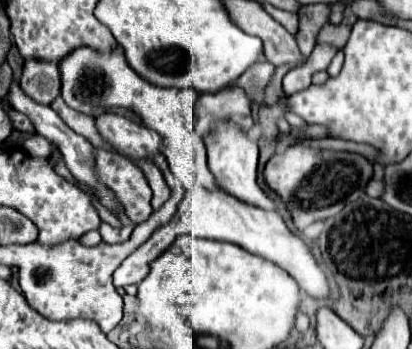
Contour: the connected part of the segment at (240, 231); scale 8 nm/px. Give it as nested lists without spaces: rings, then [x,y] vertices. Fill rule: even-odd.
[[[115,48],[111,54],[95,54],[95,50],[75,50],[71,58],[63,58],[59,70],[63,82],[61,96],[71,108],[93,118],[103,114],[105,106],[131,108],[141,116],[147,128],[157,130],[163,138],[165,146],[163,154],[167,158],[169,170],[185,188],[185,198],[179,202],[177,214],[171,218],[171,222],[155,230],[155,234],[147,242],[143,242],[131,256],[127,256],[121,262],[121,266],[113,272],[113,284],[117,288],[141,282],[143,276],[147,276],[149,272],[149,262],[155,260],[159,254],[163,254],[175,242],[177,236],[189,234],[195,238],[233,242],[243,250],[281,266],[287,274],[291,274],[299,282],[301,290],[305,290],[309,296],[317,300],[331,298],[329,280],[321,270],[319,262],[315,260],[311,248],[305,244],[303,238],[295,236],[287,228],[287,224],[277,212],[247,206],[245,202],[239,202],[229,194],[223,194],[223,190],[217,190],[215,180],[207,170],[205,144],[193,128],[193,106],[197,98],[195,90],[167,90],[151,86],[149,82],[139,78],[135,70],[127,66],[123,48]]]

